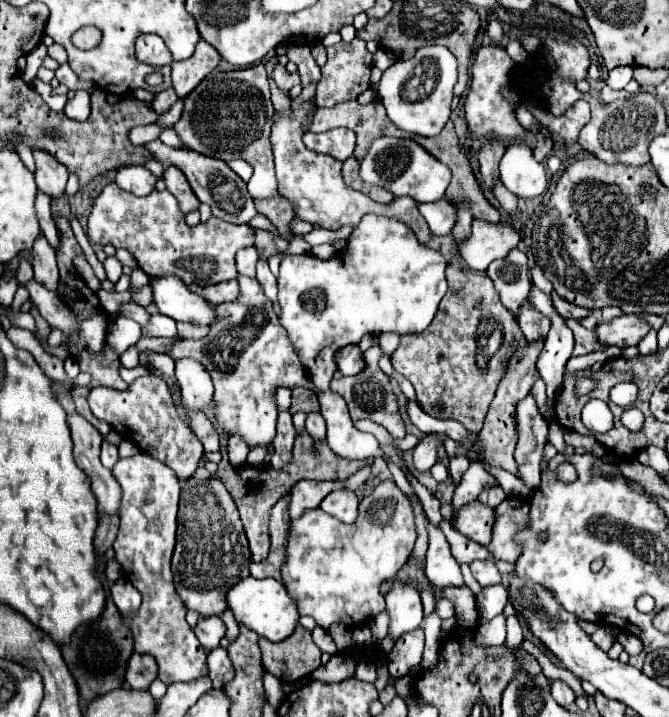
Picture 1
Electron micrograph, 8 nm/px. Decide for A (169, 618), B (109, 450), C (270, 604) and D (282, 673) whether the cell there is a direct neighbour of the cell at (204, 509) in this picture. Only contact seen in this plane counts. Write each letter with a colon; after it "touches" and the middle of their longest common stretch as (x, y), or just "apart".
A: touches (173, 551)
B: apart
C: touches (231, 587)
D: apart

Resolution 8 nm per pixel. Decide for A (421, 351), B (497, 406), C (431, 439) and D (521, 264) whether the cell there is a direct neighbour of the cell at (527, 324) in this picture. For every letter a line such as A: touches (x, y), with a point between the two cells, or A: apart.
A: touches (520, 330)
B: touches (535, 339)
C: apart
D: touches (519, 308)

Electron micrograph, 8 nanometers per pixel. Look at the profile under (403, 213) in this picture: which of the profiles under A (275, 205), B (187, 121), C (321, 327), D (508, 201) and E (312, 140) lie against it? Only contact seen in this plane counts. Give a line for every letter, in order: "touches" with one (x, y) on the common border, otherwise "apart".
A: touches (289, 202)
B: touches (272, 155)
C: touches (395, 218)
D: apart
E: touches (317, 151)

